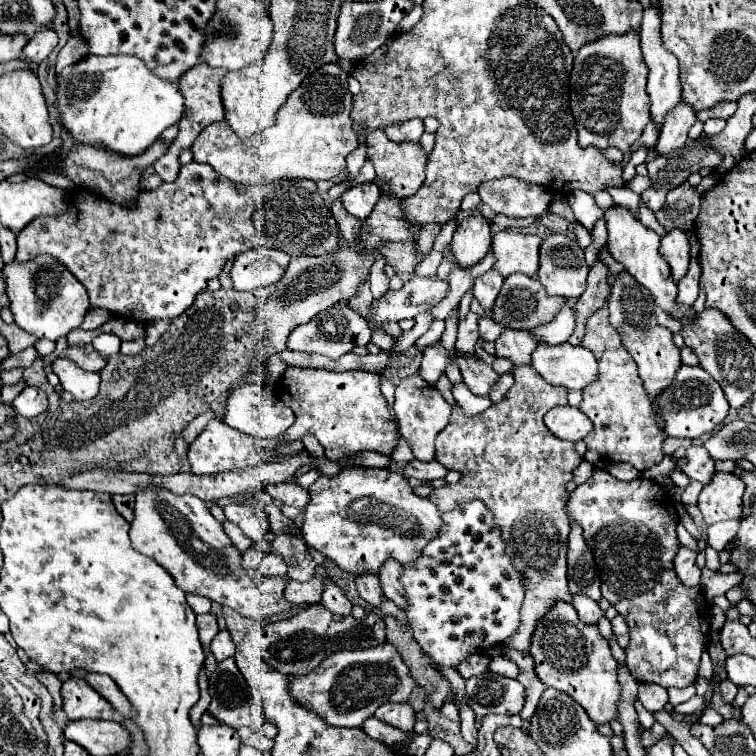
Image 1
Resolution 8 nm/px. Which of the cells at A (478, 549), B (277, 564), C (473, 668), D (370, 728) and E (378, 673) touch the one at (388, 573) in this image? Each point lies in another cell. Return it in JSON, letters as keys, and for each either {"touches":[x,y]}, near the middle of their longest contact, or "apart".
{"A":{"touches":[403,587]},"B":"apart","C":"apart","D":"apart","E":"apart"}

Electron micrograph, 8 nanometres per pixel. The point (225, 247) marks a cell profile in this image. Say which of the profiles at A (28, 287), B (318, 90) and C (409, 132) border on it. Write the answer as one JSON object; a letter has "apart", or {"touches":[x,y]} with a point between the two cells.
{"A":{"touches":[64,266]},"B":{"touches":[253,184]},"C":"apart"}

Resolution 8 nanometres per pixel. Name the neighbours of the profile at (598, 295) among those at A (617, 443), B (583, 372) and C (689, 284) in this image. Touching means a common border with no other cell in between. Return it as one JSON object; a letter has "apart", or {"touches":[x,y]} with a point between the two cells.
{"A":{"touches":[585,322]},"B":{"touches":[573,344]},"C":"apart"}

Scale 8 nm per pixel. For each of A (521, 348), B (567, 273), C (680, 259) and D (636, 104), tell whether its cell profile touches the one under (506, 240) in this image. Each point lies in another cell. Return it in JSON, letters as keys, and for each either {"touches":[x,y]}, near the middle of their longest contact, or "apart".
{"A":"apart","B":{"touches":[539,257]},"C":"apart","D":"apart"}

